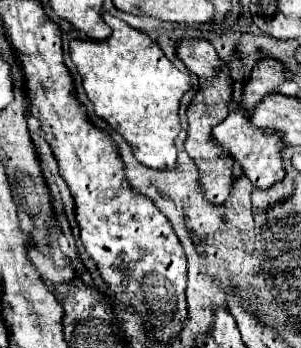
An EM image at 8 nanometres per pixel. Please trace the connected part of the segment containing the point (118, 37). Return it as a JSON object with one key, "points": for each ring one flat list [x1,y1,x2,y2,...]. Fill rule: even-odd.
{"points":[[111,18,111,28,113,34,107,40,71,40,69,44,69,54,75,64,77,74,81,76,81,86,87,94,87,98,93,104,95,116,103,118,115,132,119,132,129,146,133,148,133,156,155,170,167,170,175,166,177,160,177,150,175,150,175,136,181,130,177,110,179,110,179,100,181,96,191,90,191,76,179,72,159,50,151,38,141,32,131,28,129,24,119,22,119,18]]}

